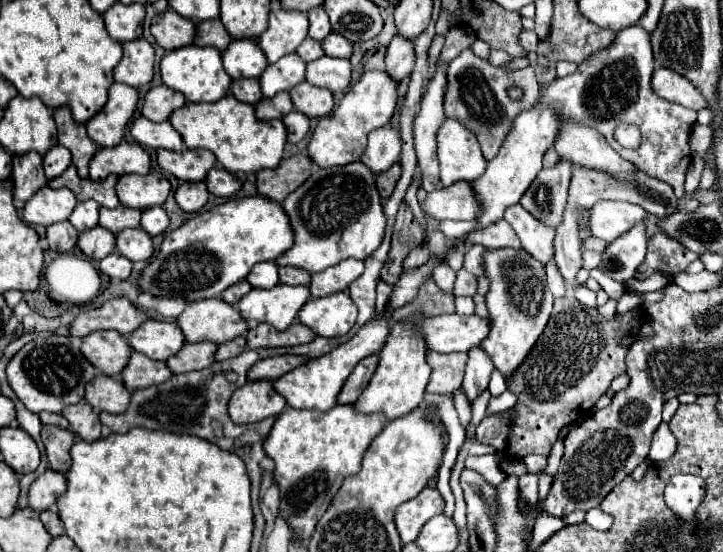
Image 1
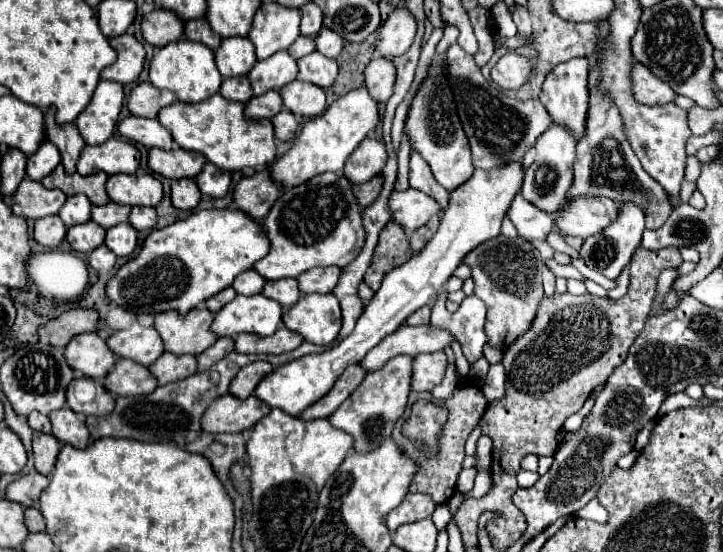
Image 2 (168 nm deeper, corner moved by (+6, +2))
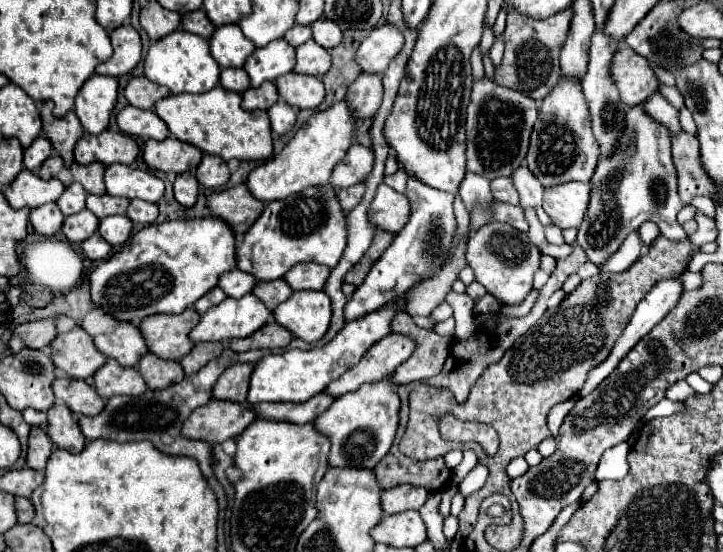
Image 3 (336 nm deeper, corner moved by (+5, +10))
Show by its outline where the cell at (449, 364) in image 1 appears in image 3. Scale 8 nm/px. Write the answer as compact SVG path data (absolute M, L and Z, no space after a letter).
M406 311L396 315L396 319L392 321L392 331L406 333L408 337L418 341L418 347L410 355L410 359L404 361L404 365L400 365L392 375L392 381L396 385L424 381L424 379L430 379L442 371L444 361L452 347L452 339L442 337L428 329L416 327L412 317Z

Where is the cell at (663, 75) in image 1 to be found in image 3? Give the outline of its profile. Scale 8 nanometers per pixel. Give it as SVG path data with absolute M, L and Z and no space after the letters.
M620 47L612 59L614 83L620 91L622 103L634 107L646 101L654 91L658 91L658 77L654 75L648 61L634 53L630 47Z

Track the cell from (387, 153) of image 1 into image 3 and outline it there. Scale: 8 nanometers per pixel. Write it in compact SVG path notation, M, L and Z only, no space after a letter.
M354 143L348 149L346 157L334 167L330 183L334 187L352 187L368 177L372 165L374 165L374 151L370 147Z

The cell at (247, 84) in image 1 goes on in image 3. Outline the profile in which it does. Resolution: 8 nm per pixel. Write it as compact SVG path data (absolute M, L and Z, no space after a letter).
M238 67L238 69L222 69L220 85L224 89L228 89L228 91L244 93L250 87L250 79L248 79L248 73L242 67Z

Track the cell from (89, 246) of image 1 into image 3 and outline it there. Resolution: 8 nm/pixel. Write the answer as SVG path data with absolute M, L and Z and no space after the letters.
M82 209L80 213L64 219L62 233L70 243L82 243L98 231L98 225L100 225L98 217L94 217L94 213L90 213L88 209Z

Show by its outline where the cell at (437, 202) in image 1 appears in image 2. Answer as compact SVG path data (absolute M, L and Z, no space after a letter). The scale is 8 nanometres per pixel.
M407 189L401 193L393 191L389 195L389 209L393 213L393 221L399 223L409 235L437 213L437 203L431 197L425 197L425 193Z

